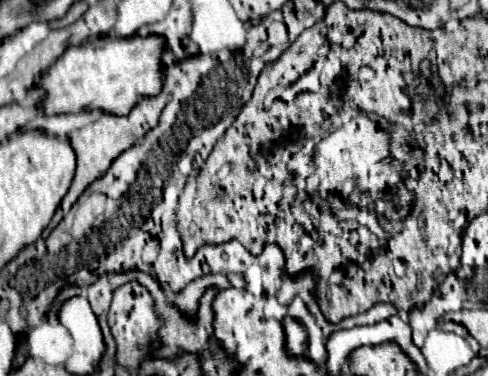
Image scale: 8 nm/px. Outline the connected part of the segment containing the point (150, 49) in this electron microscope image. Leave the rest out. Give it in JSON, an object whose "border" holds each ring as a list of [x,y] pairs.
{"border":[[[95,36],[81,46],[67,48],[63,56],[53,66],[49,66],[35,82],[35,86],[43,90],[41,110],[45,112],[45,116],[77,114],[89,110],[101,110],[115,116],[129,114],[139,98],[157,96],[161,92],[163,44],[163,38],[159,36]]]}

